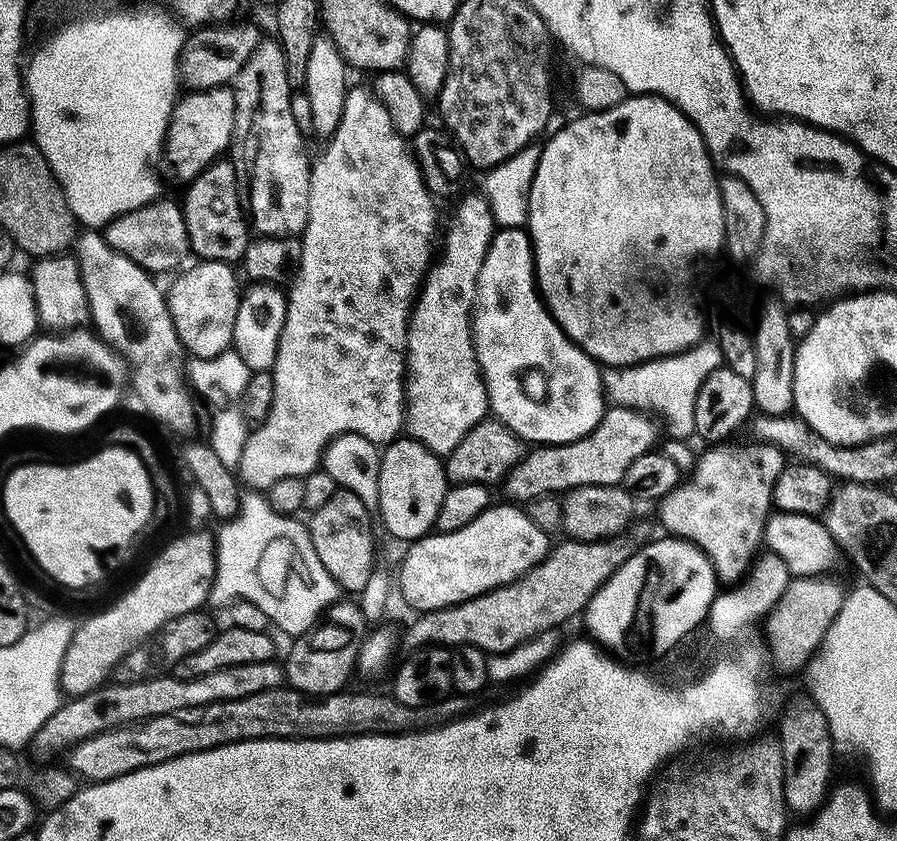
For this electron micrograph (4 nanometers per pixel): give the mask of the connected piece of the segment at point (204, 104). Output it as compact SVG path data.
M225 86L207 88L204 92L189 91L184 95L177 99L176 106L172 109L162 160L168 163L174 179L191 182L203 168L229 151L236 121L236 94L231 87Z

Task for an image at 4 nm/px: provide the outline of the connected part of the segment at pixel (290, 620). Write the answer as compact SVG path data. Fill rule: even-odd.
M252 490L247 494L249 496L245 495L238 505L238 515L235 518L232 518L237 518L237 520L232 520L229 524L222 525L220 533L217 531L214 536L216 541L216 577L212 583L211 603L213 605L216 603L221 604L221 606L227 606L234 600L254 602L254 606L258 606L258 610L262 610L262 614L266 614L268 621L275 625L275 627L277 624L282 631L289 632L289 637L295 638L301 636L303 632L308 631L309 628L313 627L313 625L325 615L327 609L331 608L332 605L336 603L338 599L336 583L334 582L334 578L330 578L330 574L322 566L322 562L318 562L318 554L314 550L314 542L308 533L307 523L305 523L303 519L300 521L300 518L297 518L296 516L283 516L282 514L278 514L270 505L268 505L267 495L261 494L259 491Z

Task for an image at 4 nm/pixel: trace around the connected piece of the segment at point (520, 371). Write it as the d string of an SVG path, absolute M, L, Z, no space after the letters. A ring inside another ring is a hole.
M497 227L492 234L482 270L478 272L472 340L476 344L476 357L488 391L491 415L501 420L521 440L533 440L531 443L536 446L569 444L590 434L604 417L606 393L601 365L560 329L548 311L533 271L531 238L523 227Z

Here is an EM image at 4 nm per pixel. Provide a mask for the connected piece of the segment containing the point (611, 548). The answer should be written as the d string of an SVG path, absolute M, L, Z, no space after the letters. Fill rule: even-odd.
M636 522L619 536L607 540L561 539L561 544L551 549L540 564L535 564L525 576L518 577L493 592L484 592L461 604L421 612L416 621L402 632L402 640L415 650L430 644L478 646L483 652L495 654L514 650L522 642L543 632L559 629L559 624L581 615L594 594L613 576L638 549L650 539L648 528Z

